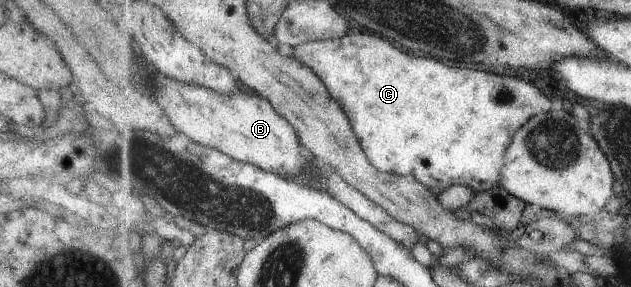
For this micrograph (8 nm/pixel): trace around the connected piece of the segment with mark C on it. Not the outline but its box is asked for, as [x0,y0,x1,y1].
[292,31,551,193]

